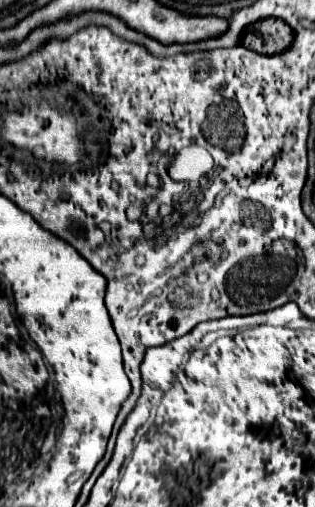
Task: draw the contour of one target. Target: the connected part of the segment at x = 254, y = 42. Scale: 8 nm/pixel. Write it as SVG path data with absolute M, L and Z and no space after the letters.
M271 17L253 23L241 35L243 47L269 55L285 51L291 41L293 41L293 31L289 29L289 25L283 23L281 19L271 19Z

